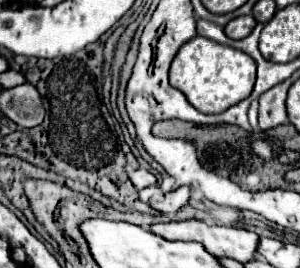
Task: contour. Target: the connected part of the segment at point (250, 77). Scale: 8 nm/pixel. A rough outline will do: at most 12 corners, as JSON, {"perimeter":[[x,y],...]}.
{"perimeter":[[204,36],[186,42],[170,84],[202,114],[248,98],[256,62]]}

